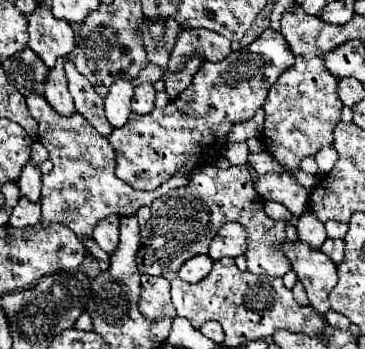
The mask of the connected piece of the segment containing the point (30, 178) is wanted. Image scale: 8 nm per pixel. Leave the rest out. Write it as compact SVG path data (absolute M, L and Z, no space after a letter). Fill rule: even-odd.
M26 163L24 169L22 169L22 175L18 179L20 195L26 197L32 203L38 203L40 201L40 187L42 187L40 179L42 179L40 167L34 165L34 163Z

